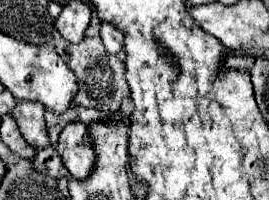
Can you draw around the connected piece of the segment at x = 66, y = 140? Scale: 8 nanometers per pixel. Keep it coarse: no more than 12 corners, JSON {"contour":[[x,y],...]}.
{"contour":[[67,124],[57,152],[77,180],[91,172],[95,154],[87,126]]}

